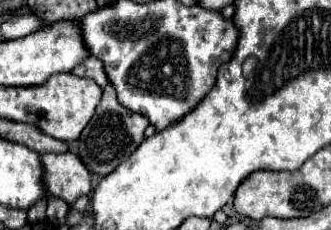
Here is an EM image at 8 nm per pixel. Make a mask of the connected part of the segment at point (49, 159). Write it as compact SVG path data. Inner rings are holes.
M44 153L42 163L46 169L46 187L54 197L60 197L72 205L78 197L92 193L92 173L74 153Z

